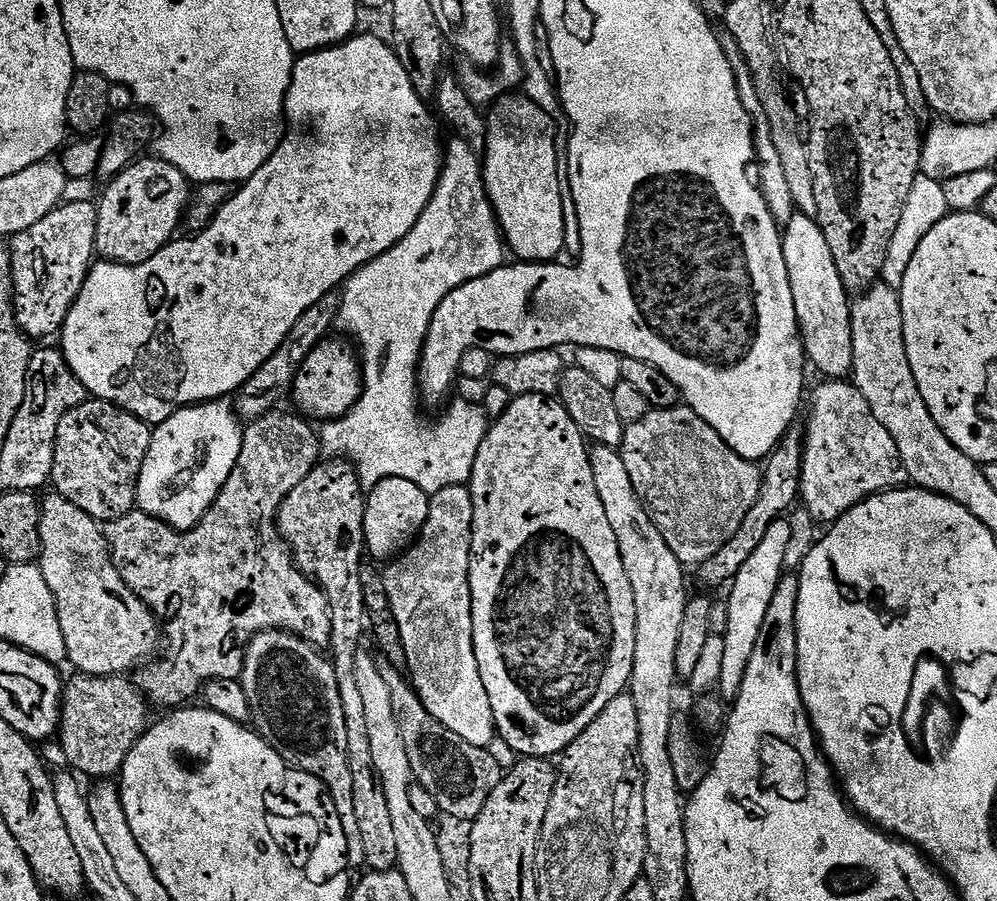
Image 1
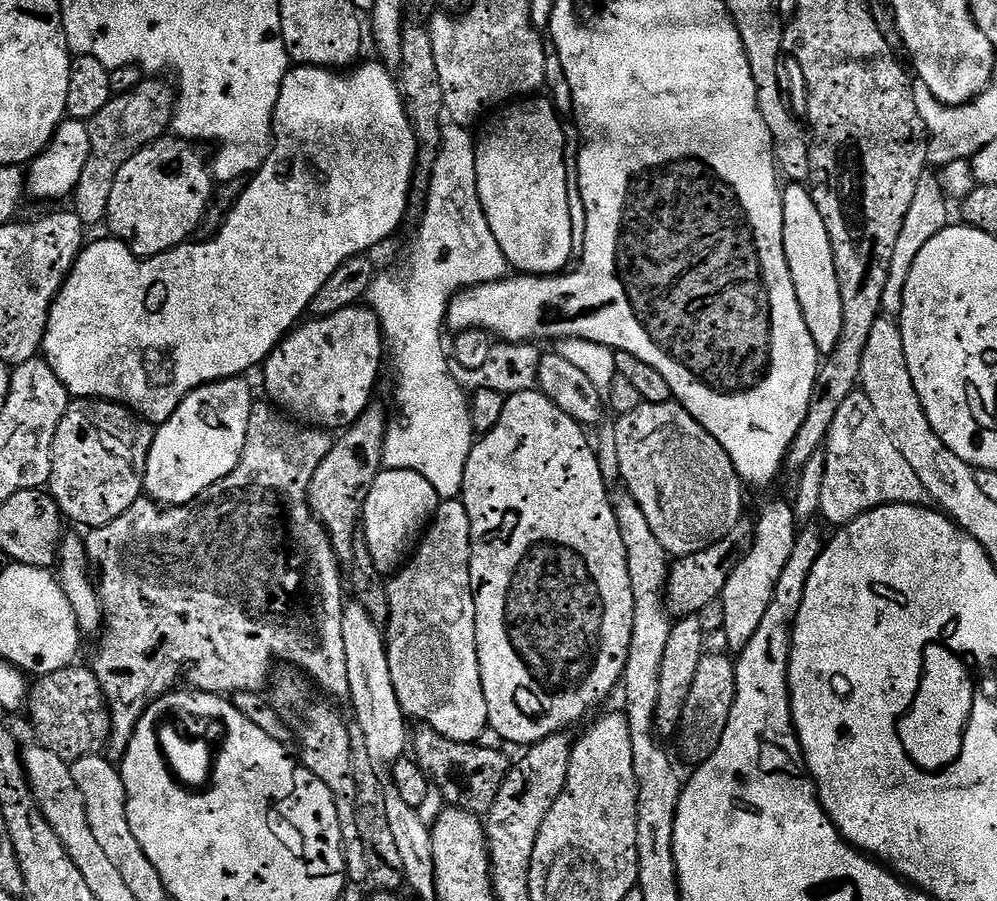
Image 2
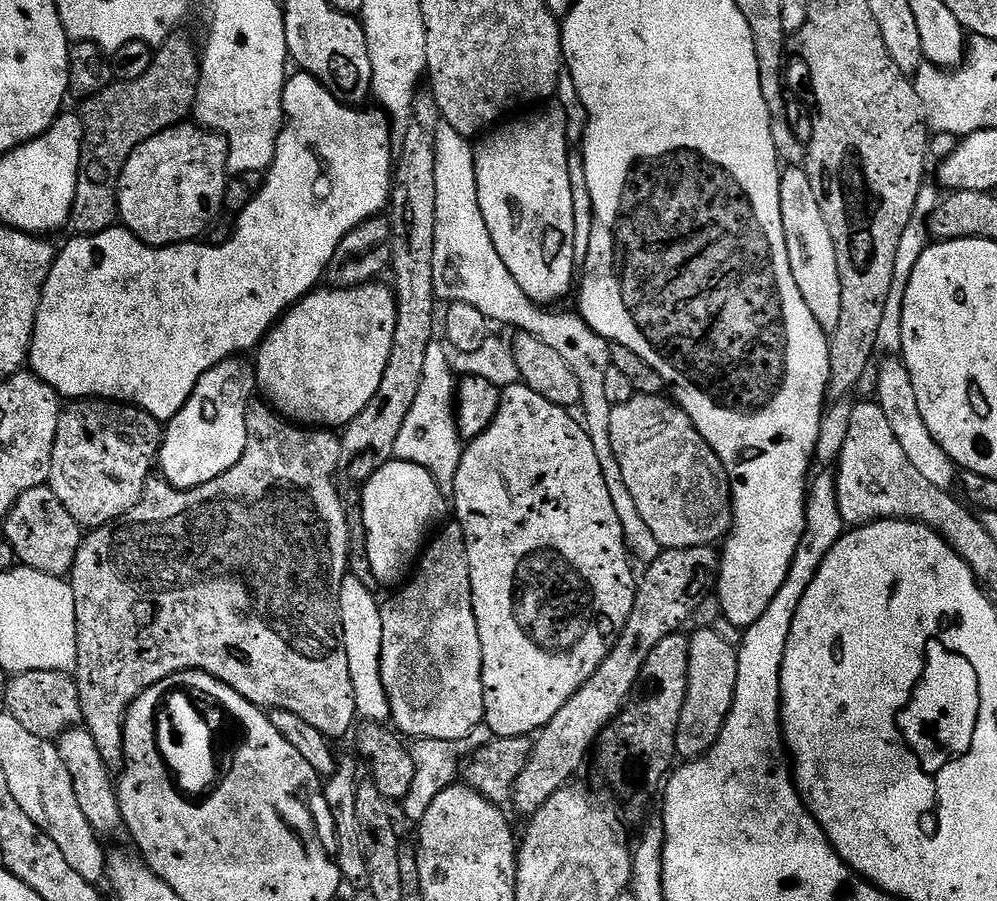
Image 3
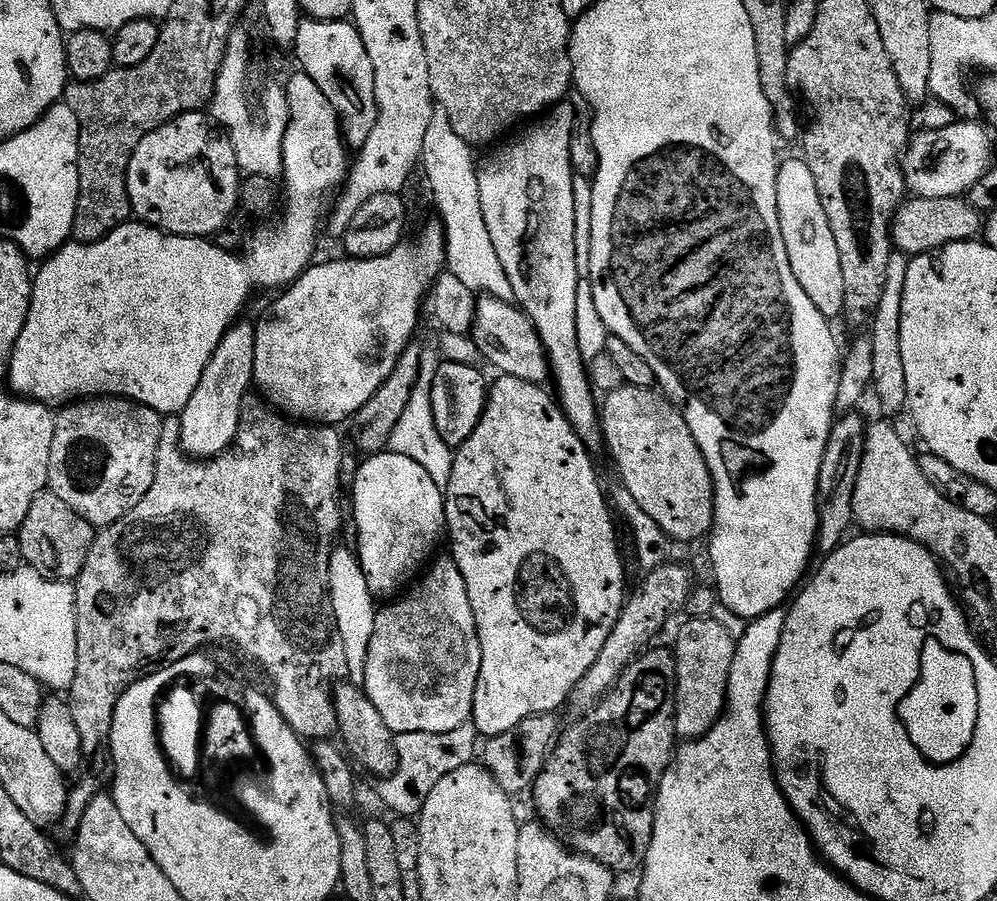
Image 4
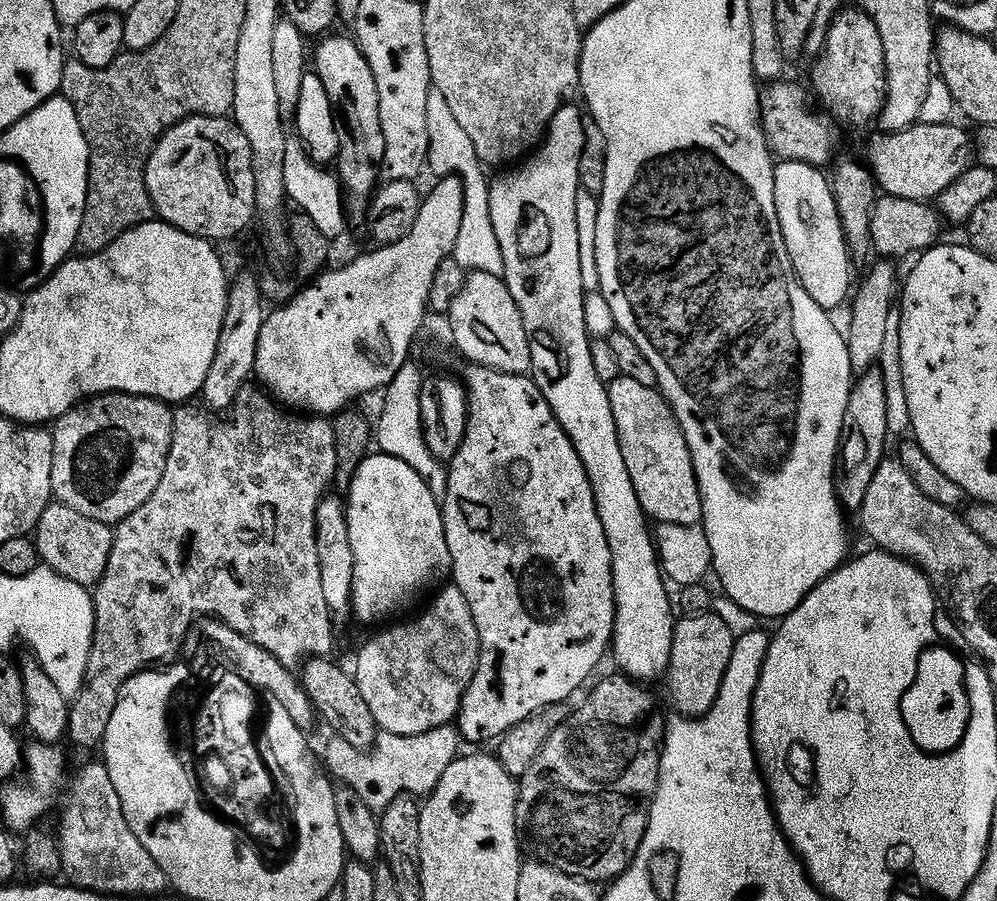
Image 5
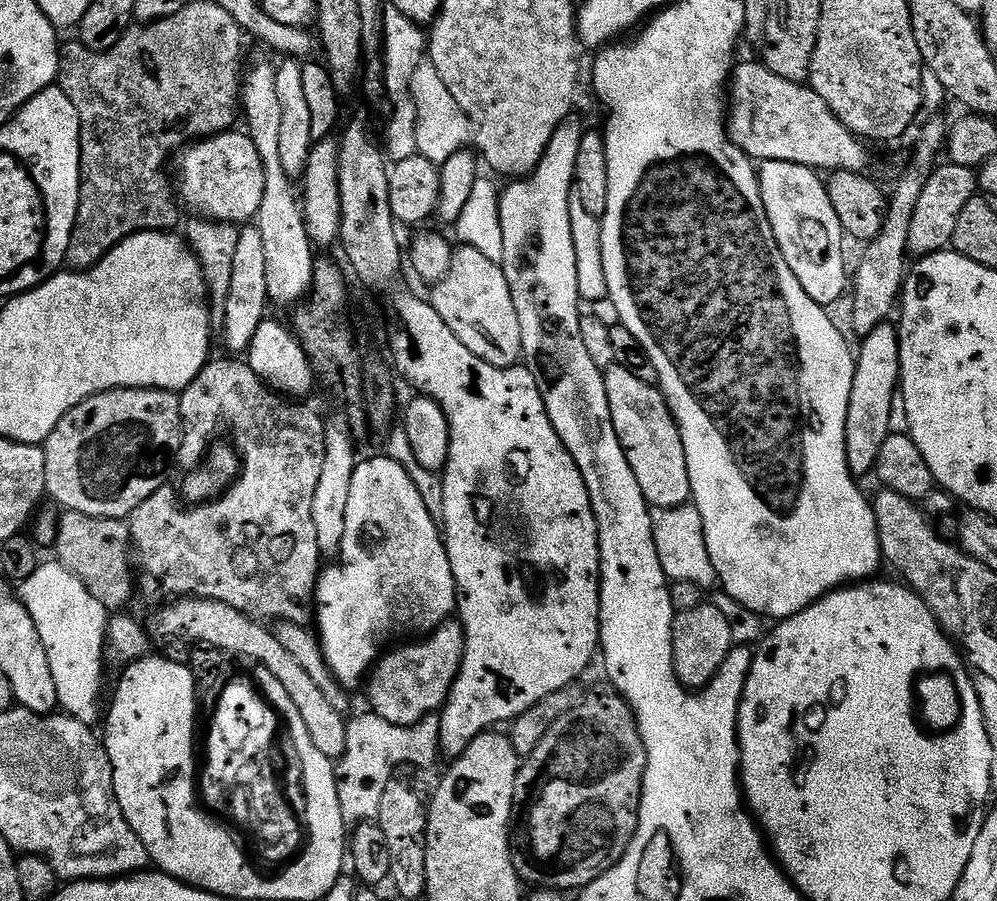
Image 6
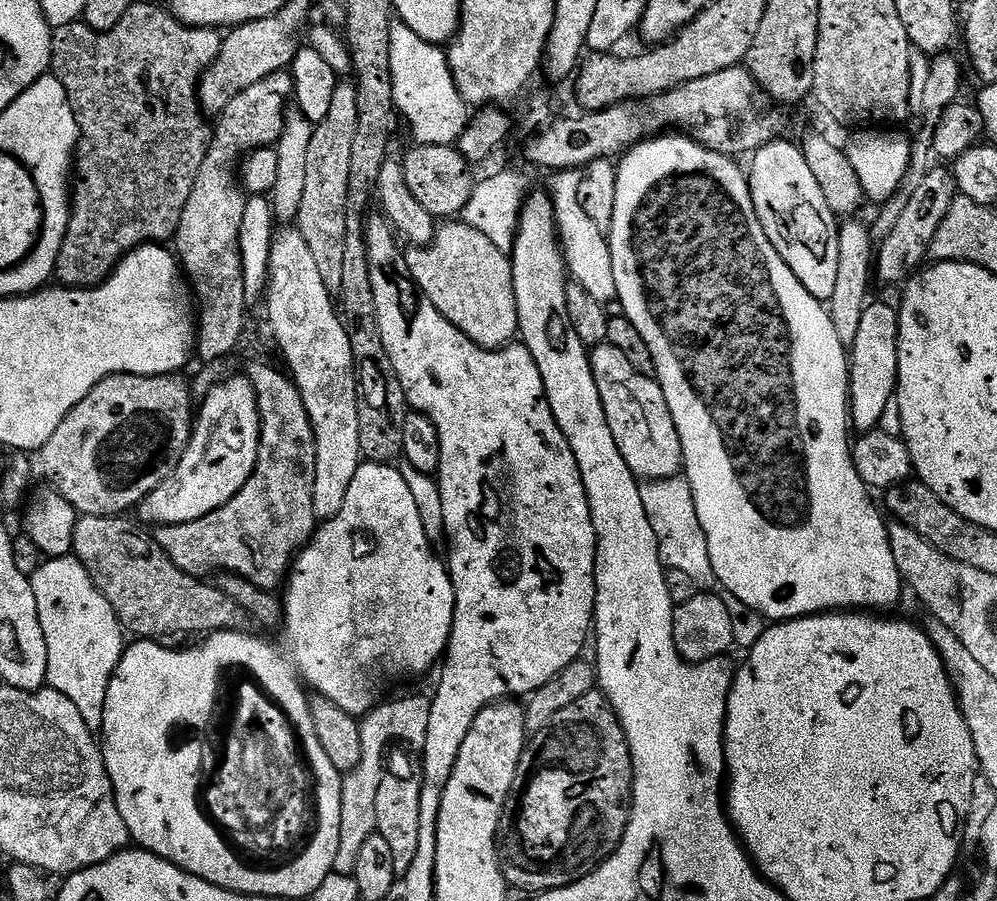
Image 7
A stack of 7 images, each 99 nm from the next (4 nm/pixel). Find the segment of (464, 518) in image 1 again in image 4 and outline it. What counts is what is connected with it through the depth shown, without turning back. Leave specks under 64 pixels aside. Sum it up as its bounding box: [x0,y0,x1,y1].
[362,559,482,734]

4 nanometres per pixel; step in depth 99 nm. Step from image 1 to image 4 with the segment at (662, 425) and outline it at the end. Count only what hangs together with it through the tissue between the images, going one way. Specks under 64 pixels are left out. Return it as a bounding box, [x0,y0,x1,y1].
[602,386,716,544]

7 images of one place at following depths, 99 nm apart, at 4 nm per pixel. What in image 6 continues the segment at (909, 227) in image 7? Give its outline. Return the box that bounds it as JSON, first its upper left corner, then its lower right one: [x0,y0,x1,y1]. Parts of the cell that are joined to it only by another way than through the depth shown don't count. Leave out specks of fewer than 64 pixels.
[908,162,977,258]

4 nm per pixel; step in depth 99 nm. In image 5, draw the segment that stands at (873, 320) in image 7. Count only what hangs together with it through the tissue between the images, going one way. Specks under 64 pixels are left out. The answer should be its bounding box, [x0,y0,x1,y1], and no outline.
[836,370,890,514]

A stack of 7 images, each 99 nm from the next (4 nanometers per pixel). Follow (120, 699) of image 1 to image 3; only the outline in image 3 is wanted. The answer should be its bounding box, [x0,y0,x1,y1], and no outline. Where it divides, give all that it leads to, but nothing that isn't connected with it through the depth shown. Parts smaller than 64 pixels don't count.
[2,670,82,741]

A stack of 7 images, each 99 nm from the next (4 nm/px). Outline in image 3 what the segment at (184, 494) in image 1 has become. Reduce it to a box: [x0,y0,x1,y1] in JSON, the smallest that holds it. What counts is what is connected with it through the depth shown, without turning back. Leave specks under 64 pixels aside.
[158,355,256,488]

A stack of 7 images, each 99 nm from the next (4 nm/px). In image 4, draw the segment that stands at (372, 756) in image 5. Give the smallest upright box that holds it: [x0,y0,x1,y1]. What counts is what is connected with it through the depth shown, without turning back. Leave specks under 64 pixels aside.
[378,726,478,818]

